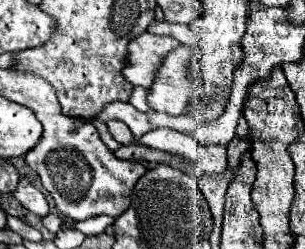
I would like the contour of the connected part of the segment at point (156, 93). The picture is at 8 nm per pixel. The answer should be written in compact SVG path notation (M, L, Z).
M180 47L170 51L156 71L154 83L148 91L148 105L152 111L180 115L190 103L190 81L186 77L186 61L190 49Z

